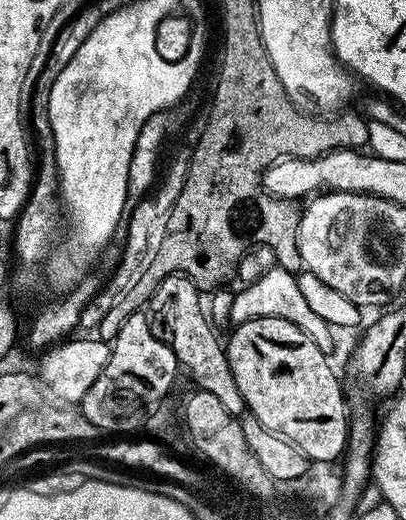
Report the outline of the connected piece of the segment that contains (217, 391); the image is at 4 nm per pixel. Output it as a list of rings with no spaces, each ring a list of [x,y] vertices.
[[[171,274],[154,289],[149,305],[154,306],[155,312],[162,317],[162,322],[170,333],[168,341],[178,365],[185,373],[186,370],[190,373],[191,380],[195,382],[193,385],[204,392],[212,392],[212,396],[220,400],[229,414],[241,415],[246,410],[246,401],[244,396],[240,396],[240,388],[236,388],[223,339],[214,335],[215,327],[204,309],[204,298],[198,294],[201,294],[199,287],[185,275]]]

